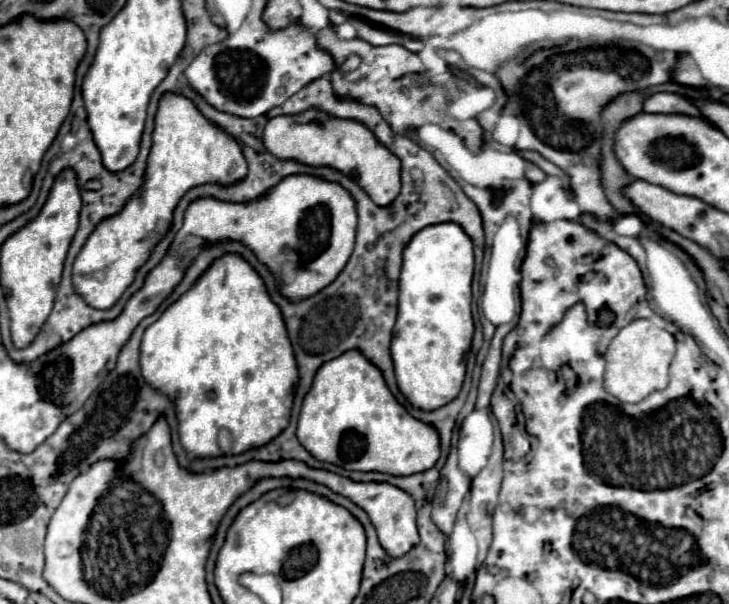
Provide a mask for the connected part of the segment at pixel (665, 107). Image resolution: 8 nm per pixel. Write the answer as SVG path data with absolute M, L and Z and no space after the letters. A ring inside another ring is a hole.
M659 92L647 98L643 110L651 114L699 114L699 118L703 118L701 110L689 98L669 92Z

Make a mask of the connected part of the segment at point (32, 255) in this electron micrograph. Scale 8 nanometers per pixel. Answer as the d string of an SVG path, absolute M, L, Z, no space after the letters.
M63 170L55 178L41 212L21 230L11 234L1 246L1 284L11 316L11 338L17 348L27 346L51 314L55 292L61 282L63 262L77 232L79 210L81 194L77 188L75 170Z

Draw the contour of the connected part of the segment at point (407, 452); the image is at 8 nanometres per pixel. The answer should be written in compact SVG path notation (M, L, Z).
M347 350L347 354L341 354L339 358L325 362L317 370L313 386L303 400L297 438L303 444L303 448L309 450L317 460L337 464L345 470L377 470L393 476L409 476L415 472L429 470L441 454L439 432L433 426L427 426L425 422L413 418L405 410L405 406L401 406L395 400L395 396L383 380L381 370L375 364L367 362L367 358L359 354L359 350Z

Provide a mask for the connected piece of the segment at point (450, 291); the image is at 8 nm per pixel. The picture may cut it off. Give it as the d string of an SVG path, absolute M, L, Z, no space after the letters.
M455 222L431 224L419 230L403 250L403 270L399 278L399 314L393 330L391 356L395 364L397 386L405 398L421 410L435 410L451 402L465 378L465 354L471 348L471 280L473 280L473 244L467 232Z

